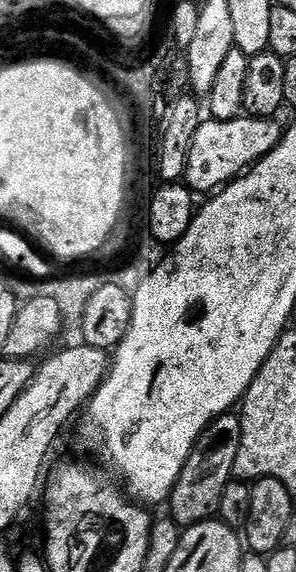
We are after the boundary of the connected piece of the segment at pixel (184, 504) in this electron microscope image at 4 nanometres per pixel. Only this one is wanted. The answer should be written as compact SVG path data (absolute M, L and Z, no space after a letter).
M235 414L217 417L201 434L171 491L169 516L180 529L189 529L212 519L218 513L221 494L225 494L225 486L235 476L237 450L240 446L241 422Z

